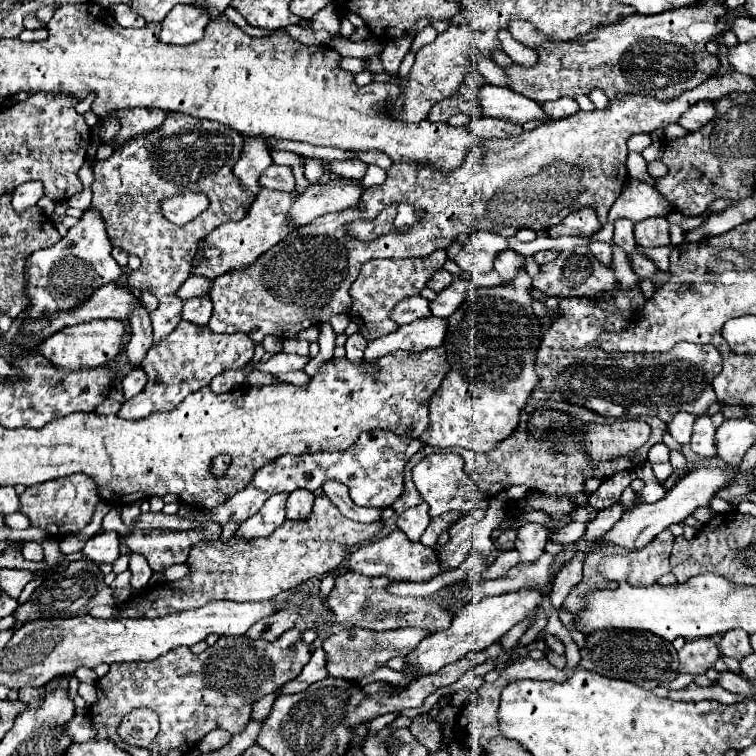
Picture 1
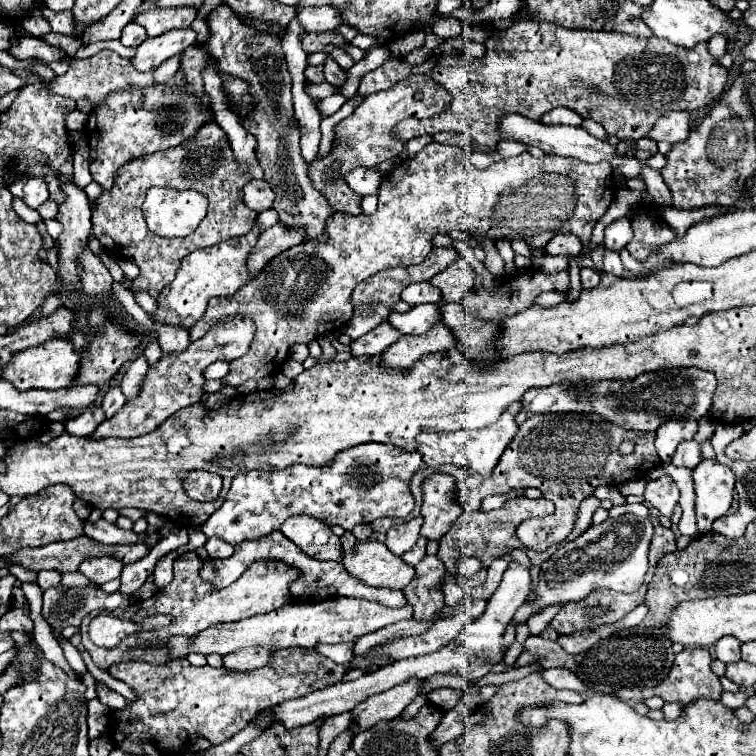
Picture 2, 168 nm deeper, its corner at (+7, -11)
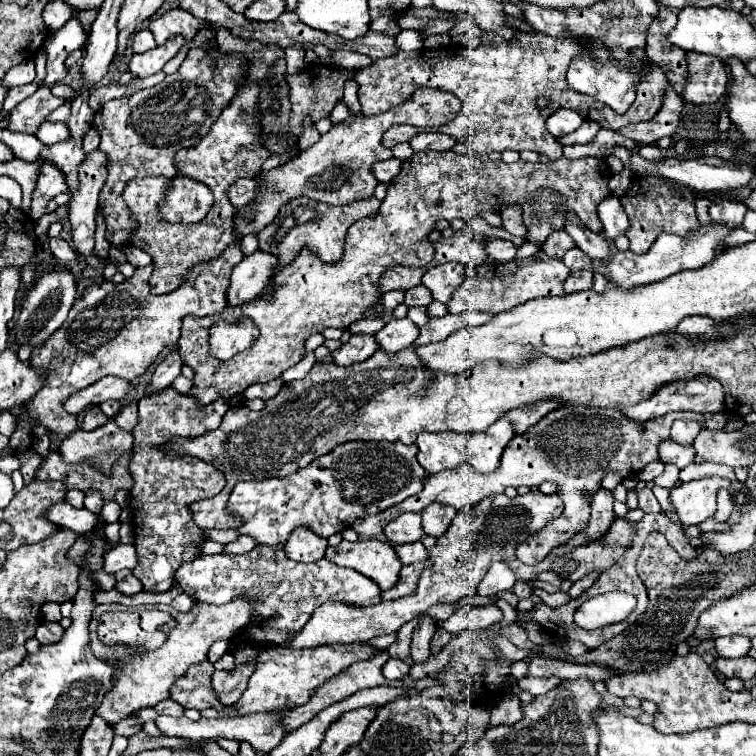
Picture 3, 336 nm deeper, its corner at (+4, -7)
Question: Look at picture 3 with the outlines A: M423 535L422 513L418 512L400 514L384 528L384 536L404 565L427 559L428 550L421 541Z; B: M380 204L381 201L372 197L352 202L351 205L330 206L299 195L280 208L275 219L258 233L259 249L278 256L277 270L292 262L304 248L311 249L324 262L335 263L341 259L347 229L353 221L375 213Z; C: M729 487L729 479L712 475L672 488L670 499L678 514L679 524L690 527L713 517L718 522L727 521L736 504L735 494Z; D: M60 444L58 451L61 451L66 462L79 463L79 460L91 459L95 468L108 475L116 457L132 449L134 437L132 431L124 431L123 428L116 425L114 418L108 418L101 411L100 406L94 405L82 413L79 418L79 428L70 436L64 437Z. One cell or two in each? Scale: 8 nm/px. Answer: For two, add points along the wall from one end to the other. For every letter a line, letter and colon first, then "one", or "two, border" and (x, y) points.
A: two, border (420, 540), (406, 543), (393, 545)
B: one
C: two, border (728, 488), (726, 486), (722, 487), (716, 494), (715, 516)
D: two, border (108, 418), (104, 423), (93, 429), (85, 430), (79, 428)

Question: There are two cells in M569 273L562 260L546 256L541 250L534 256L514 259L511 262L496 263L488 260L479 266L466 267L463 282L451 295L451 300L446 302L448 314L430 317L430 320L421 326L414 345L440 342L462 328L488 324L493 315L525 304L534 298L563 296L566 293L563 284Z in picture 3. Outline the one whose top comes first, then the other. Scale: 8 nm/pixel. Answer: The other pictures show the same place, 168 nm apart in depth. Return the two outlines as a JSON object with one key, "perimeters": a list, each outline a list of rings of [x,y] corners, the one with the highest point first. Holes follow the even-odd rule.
{"perimeters":[[[[541,250],[534,256],[511,262],[496,263],[488,260],[479,266],[466,267],[463,282],[451,295],[451,300],[446,302],[448,313],[474,311],[495,315],[534,298],[563,296],[566,293],[563,284],[569,273],[562,260],[546,256]]],[[[474,311],[430,317],[430,320],[421,326],[419,337],[417,337],[414,345],[423,346],[446,340],[450,334],[458,332],[462,328],[482,326],[482,324],[488,324],[492,318],[493,315],[491,314]]]]}

